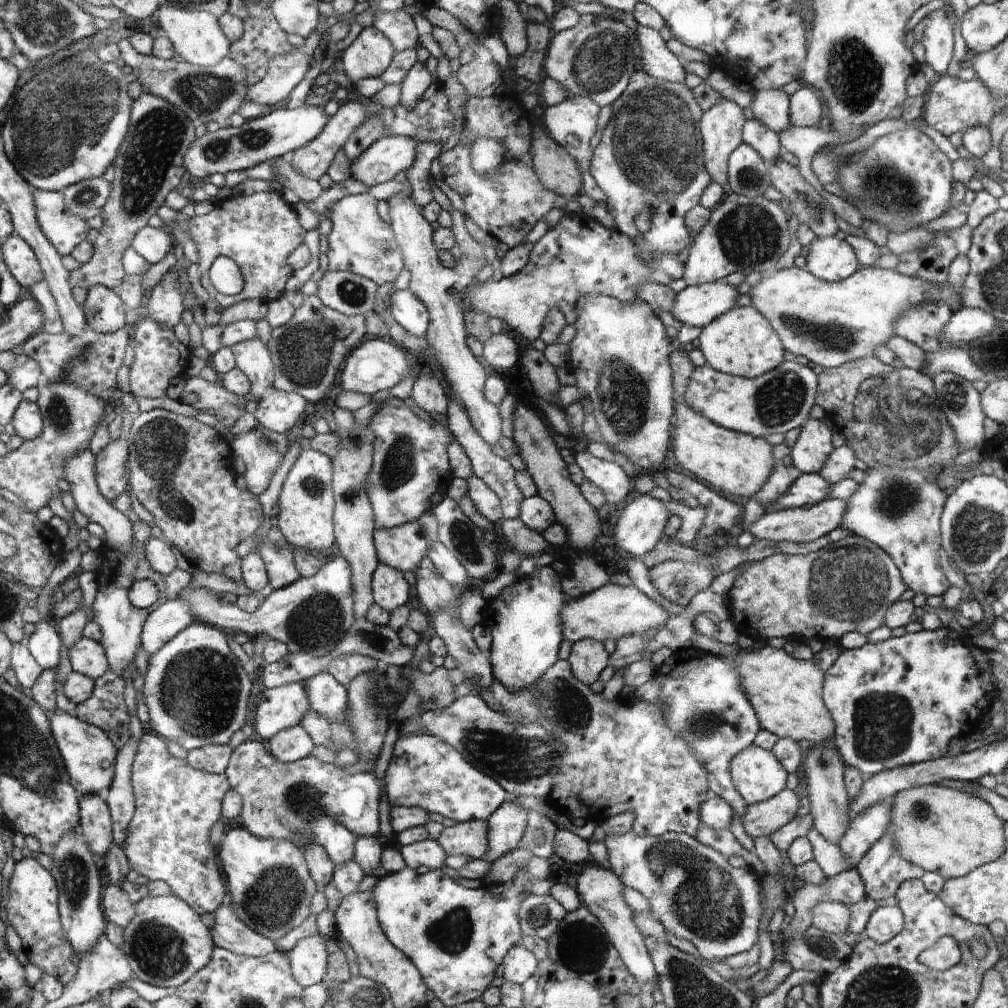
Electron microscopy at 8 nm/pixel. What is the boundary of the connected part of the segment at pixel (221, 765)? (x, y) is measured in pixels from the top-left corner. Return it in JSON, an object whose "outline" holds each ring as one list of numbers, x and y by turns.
{"outline":[[206,745,198,749,189,751,189,763,194,768,212,772,216,774,224,774,234,756,235,749,227,745]]}

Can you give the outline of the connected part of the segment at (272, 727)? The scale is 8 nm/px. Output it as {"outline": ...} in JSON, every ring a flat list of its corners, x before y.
{"outline":[[302,683,266,689,256,706,254,732,263,740,270,740,280,730,300,724,309,708,309,697]]}

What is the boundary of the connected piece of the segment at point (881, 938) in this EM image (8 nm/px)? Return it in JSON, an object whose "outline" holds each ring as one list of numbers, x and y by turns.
{"outline":[[897,905,876,908,861,932,864,939,874,942,888,942,905,928,905,916]]}

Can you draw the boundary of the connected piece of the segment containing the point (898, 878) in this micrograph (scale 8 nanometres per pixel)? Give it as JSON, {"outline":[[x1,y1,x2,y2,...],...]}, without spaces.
{"outline":[[886,835,864,854,855,868,864,883,867,898,874,901,894,898,905,881,920,879,925,872,922,867,900,858,892,838]]}

